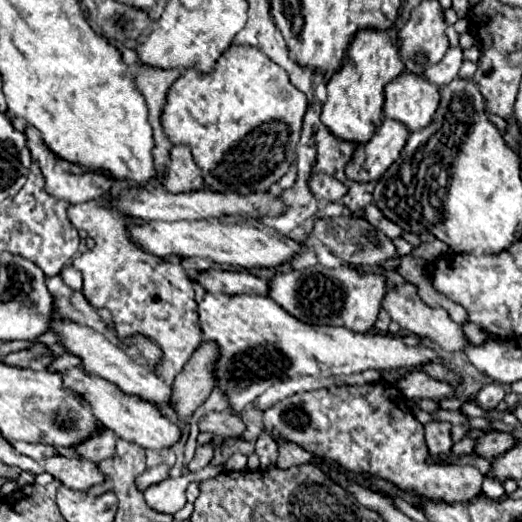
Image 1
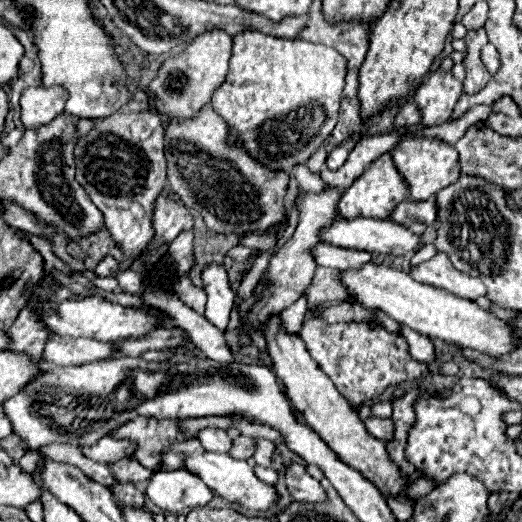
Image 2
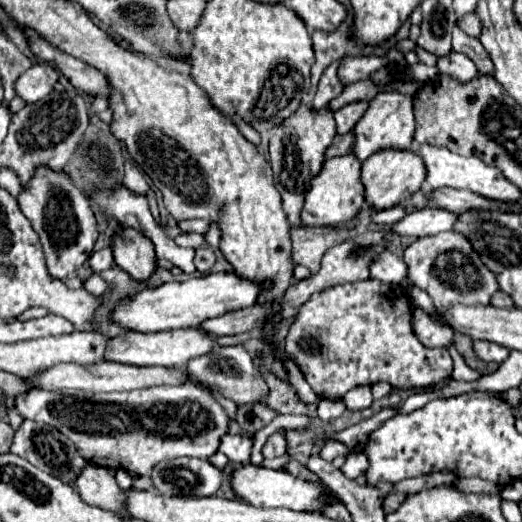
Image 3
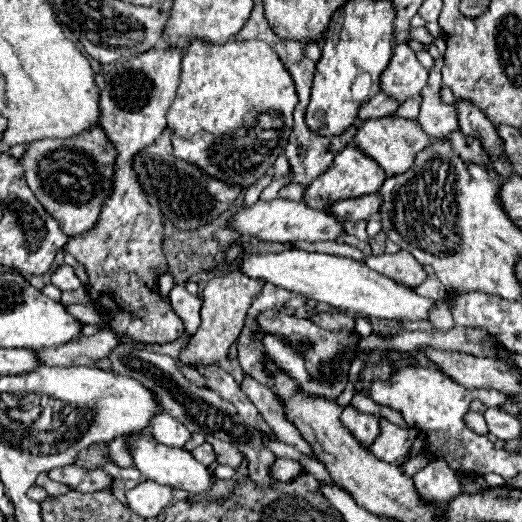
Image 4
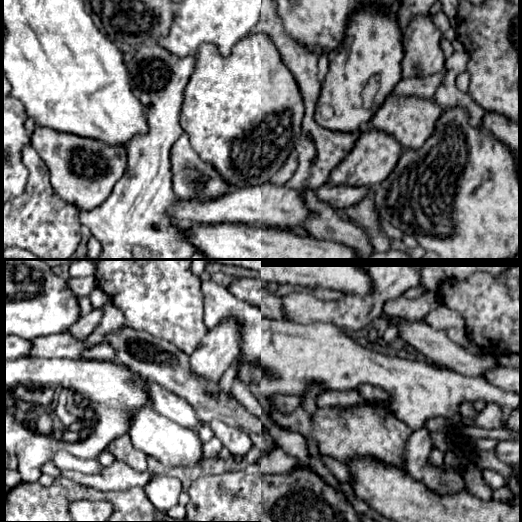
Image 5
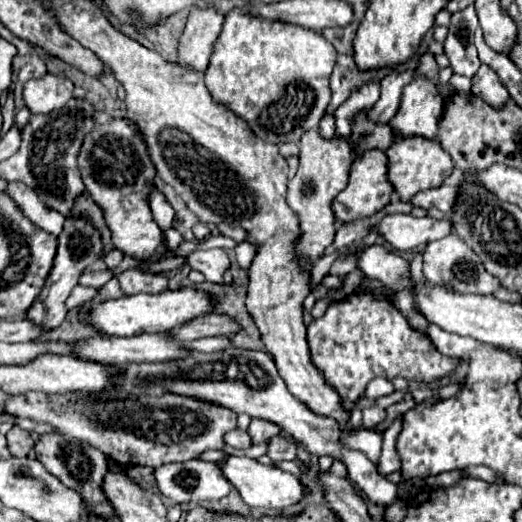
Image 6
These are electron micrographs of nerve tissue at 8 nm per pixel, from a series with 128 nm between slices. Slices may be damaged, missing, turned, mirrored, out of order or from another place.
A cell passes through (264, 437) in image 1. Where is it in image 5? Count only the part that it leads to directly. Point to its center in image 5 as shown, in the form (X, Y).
(228, 377)

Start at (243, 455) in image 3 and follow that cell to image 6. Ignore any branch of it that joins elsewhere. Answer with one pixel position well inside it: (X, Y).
(236, 439)

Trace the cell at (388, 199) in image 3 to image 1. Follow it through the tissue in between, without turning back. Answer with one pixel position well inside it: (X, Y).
(411, 97)

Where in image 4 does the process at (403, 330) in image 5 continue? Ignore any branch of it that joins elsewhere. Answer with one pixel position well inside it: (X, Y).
(477, 373)

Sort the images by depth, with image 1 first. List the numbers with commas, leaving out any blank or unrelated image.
1, 5, 4, 2, 6, 3

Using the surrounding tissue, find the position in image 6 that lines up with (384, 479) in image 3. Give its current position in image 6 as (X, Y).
(401, 481)

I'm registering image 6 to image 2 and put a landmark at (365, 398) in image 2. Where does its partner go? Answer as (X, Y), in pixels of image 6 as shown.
(367, 387)

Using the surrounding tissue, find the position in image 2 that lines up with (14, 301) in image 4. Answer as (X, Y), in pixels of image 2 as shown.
(49, 290)

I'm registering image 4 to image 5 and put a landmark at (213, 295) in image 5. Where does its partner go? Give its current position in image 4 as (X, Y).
(193, 306)

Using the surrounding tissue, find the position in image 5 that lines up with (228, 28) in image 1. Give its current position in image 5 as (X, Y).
(235, 28)

